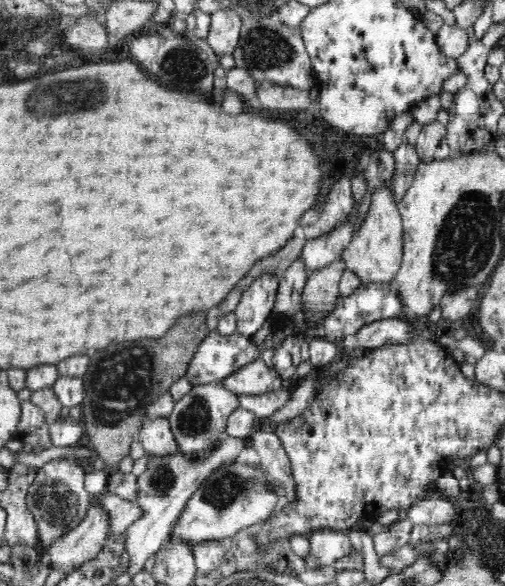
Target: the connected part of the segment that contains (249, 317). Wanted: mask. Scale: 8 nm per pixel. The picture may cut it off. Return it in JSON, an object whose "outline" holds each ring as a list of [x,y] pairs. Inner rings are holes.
{"outline":[[[262,275],[243,291],[240,302],[235,308],[237,318],[237,333],[251,338],[262,327],[272,313],[279,277]]]}

